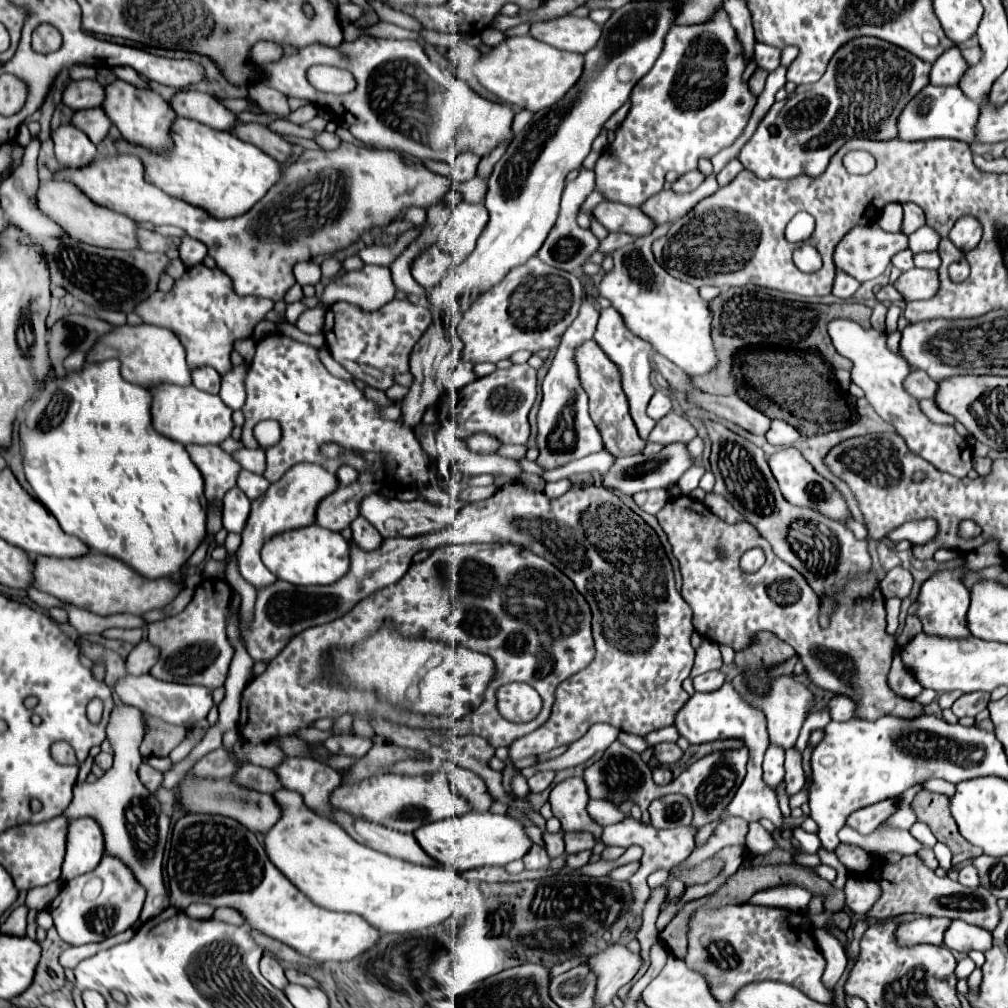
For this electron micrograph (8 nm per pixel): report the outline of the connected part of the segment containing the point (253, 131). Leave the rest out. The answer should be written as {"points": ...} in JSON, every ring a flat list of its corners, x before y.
{"points":[[238,123,234,125,232,133,242,141,248,141,274,157,278,163,286,163,292,157,292,145,276,131,270,131,266,125,260,123]]}

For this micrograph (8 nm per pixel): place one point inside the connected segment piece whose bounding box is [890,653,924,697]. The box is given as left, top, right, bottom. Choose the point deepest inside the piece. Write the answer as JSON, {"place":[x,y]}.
{"place":[902,680]}

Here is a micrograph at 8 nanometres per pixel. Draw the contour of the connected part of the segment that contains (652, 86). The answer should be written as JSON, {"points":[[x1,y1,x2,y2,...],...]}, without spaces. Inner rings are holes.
{"points":[[724,9,712,13,712,17,700,25,674,25,674,29,670,29,670,33,666,35,666,47,662,49,662,57,654,63,650,73,646,73,646,77,642,77,642,81,638,81,638,85,632,89,630,95,632,107,626,119,616,129,616,139,594,165,596,173,594,191,602,193,604,199,608,201,622,201,626,205,640,207,646,199,662,191,664,177,668,171,684,175,688,171,694,171,702,157,710,159,718,151,730,147,746,129,758,99,750,91,748,83,742,79,746,65,748,59,744,57,744,49],[642,133,656,133,652,135,652,141,648,139,648,147,644,149,642,149]]}

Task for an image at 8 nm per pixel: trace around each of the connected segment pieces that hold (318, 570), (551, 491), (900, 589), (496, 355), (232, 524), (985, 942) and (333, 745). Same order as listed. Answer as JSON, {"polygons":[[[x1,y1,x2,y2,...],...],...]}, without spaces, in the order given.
{"polygons":[[[308,525,302,529,294,529,294,533,284,533,284,537,276,537,274,541,266,543,266,549,262,549,262,561,264,565,278,577,294,585,330,585,338,579,342,579,350,571,350,543,334,531,318,529,318,525]],[[562,479,560,481,548,481,546,487,544,487,544,493,550,495,550,497,558,497,558,495,566,493,570,489,570,485,572,485,572,481,568,481,568,479,564,479,564,481]],[[894,567,886,573,886,577,880,581,880,589,882,595,888,597,908,597,910,589,912,589,912,575,904,569,904,567]],[[530,257,524,265,510,269,498,285,486,291,464,313,456,327,456,333,464,341,462,359,472,363,498,363,520,349,532,353,552,349,560,343,562,331,578,315,580,303,582,283,576,275,546,265,538,257]],[[230,489,224,497,224,513,222,513,222,523,226,531,232,533,242,533,246,519,250,515,250,499,238,489]],[[952,921,952,925,946,929,944,945,954,951,966,951,966,953,972,949,988,951,992,945,992,933,966,921]],[[340,735,340,737,328,737,324,743,324,749,330,755,350,755,350,757,364,757,372,743,368,739,362,739,358,735]]]}

